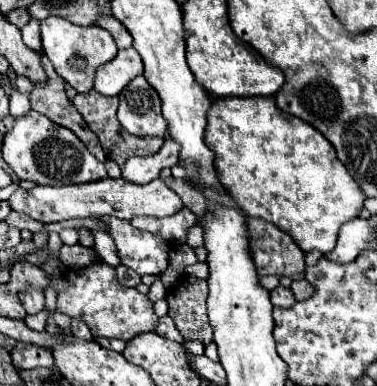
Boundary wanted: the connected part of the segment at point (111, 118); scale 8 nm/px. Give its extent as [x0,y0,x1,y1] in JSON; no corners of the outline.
[73,90,163,166]

